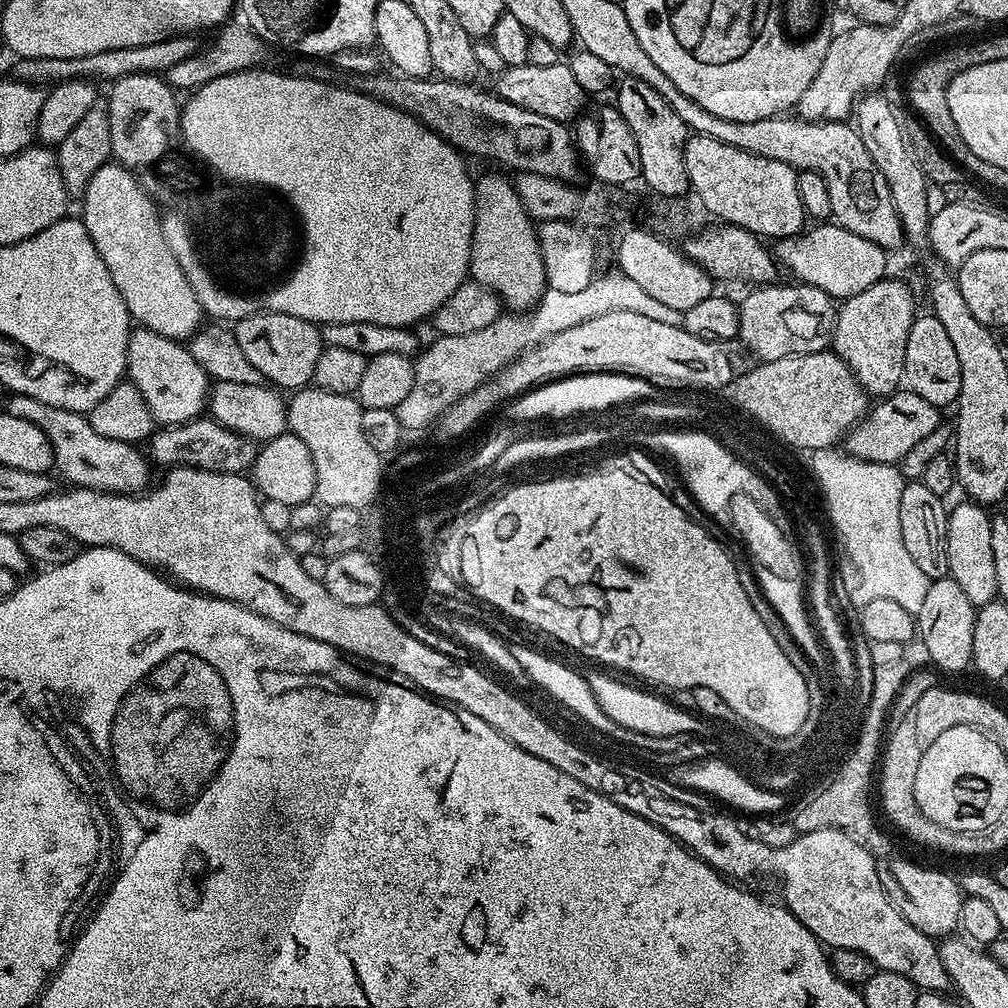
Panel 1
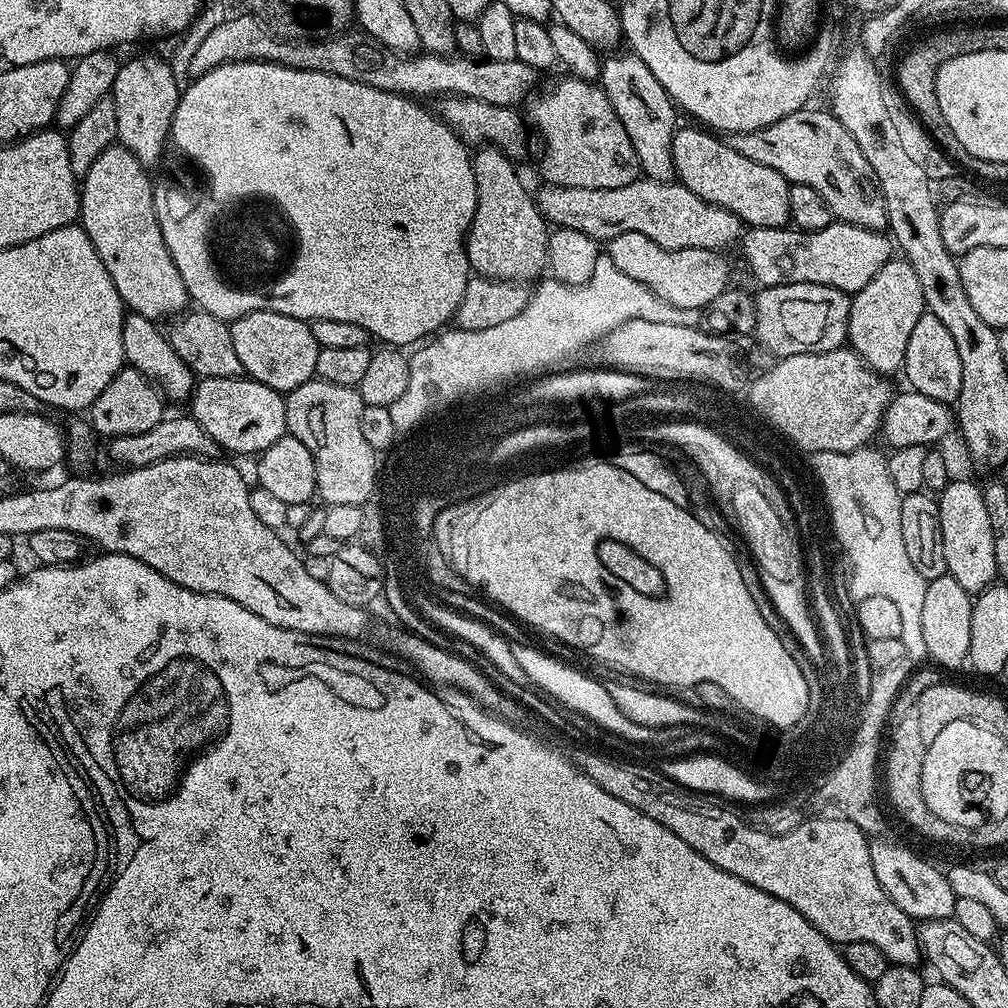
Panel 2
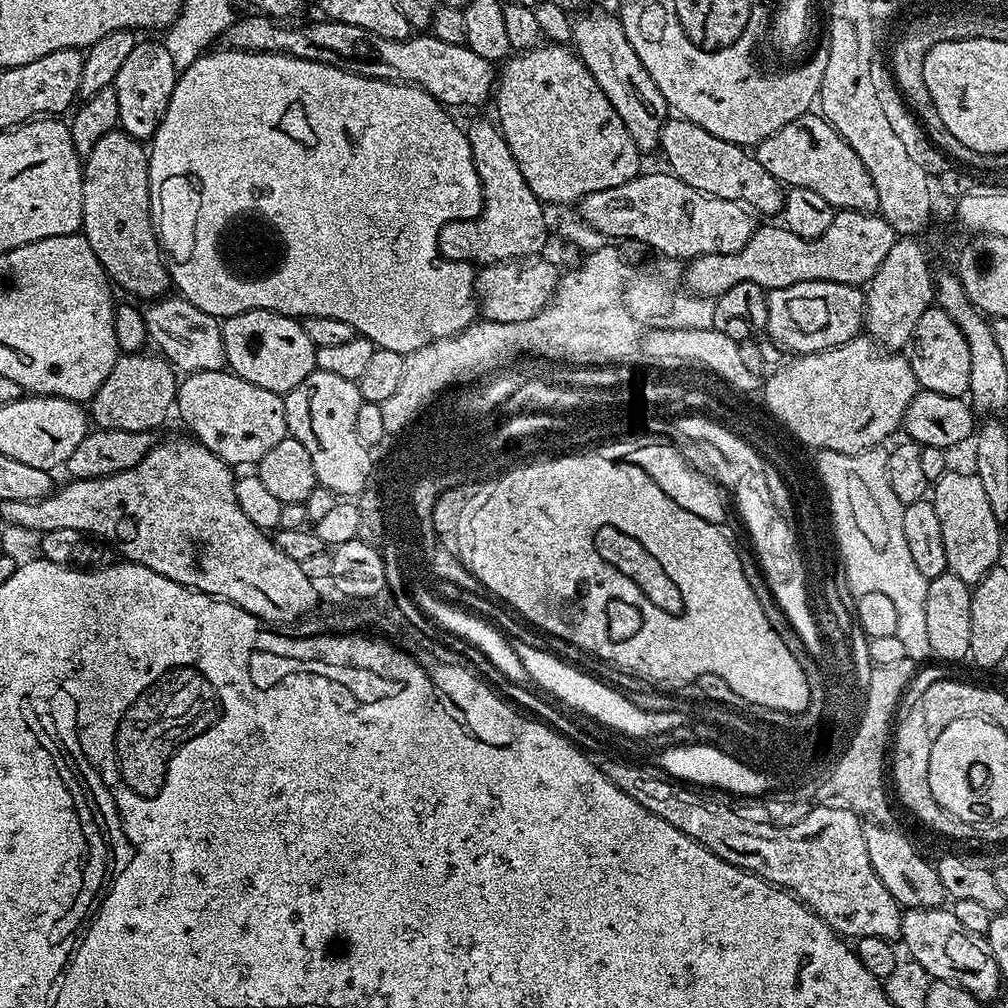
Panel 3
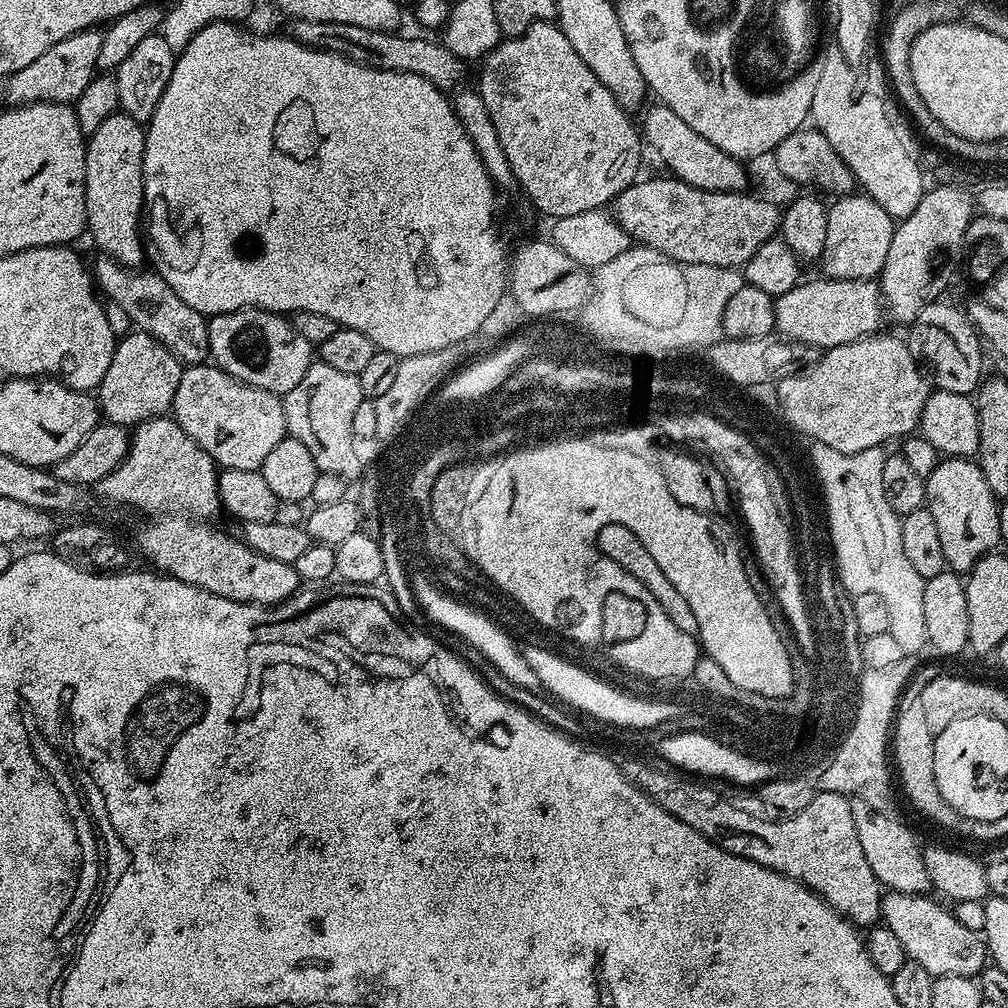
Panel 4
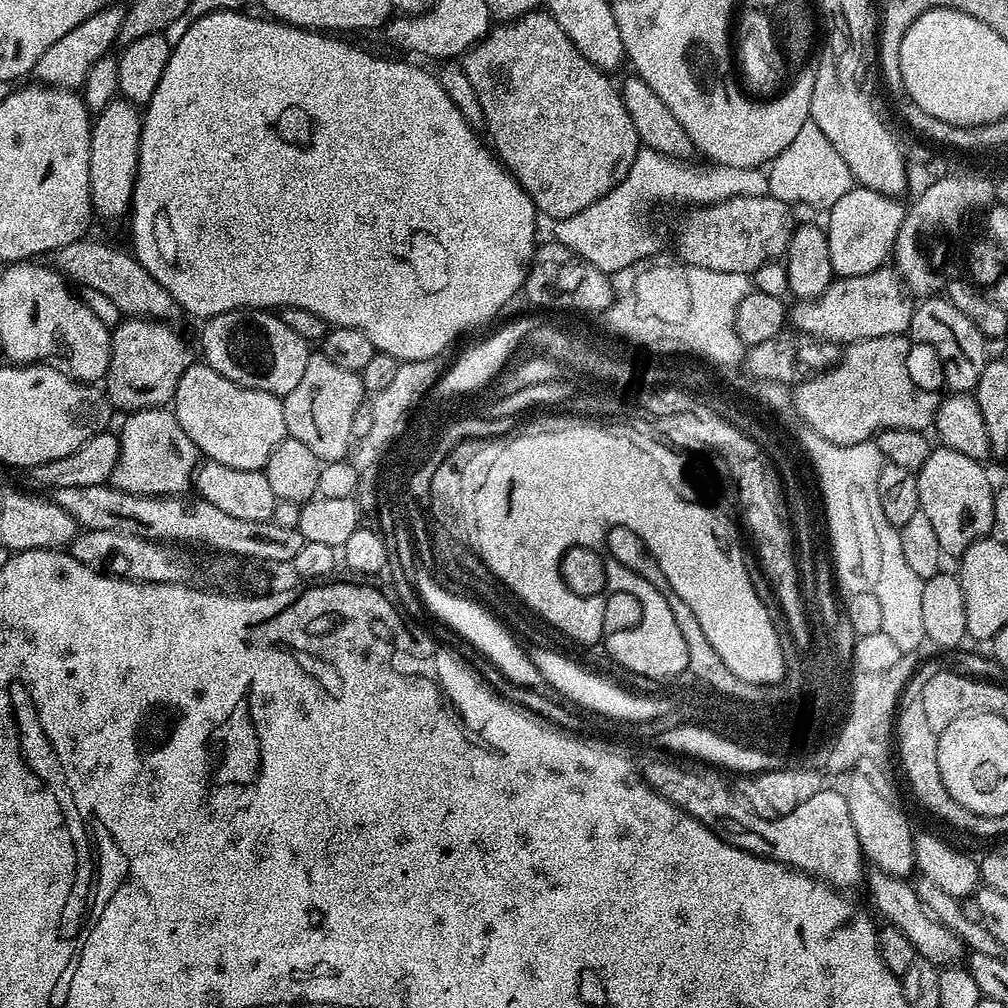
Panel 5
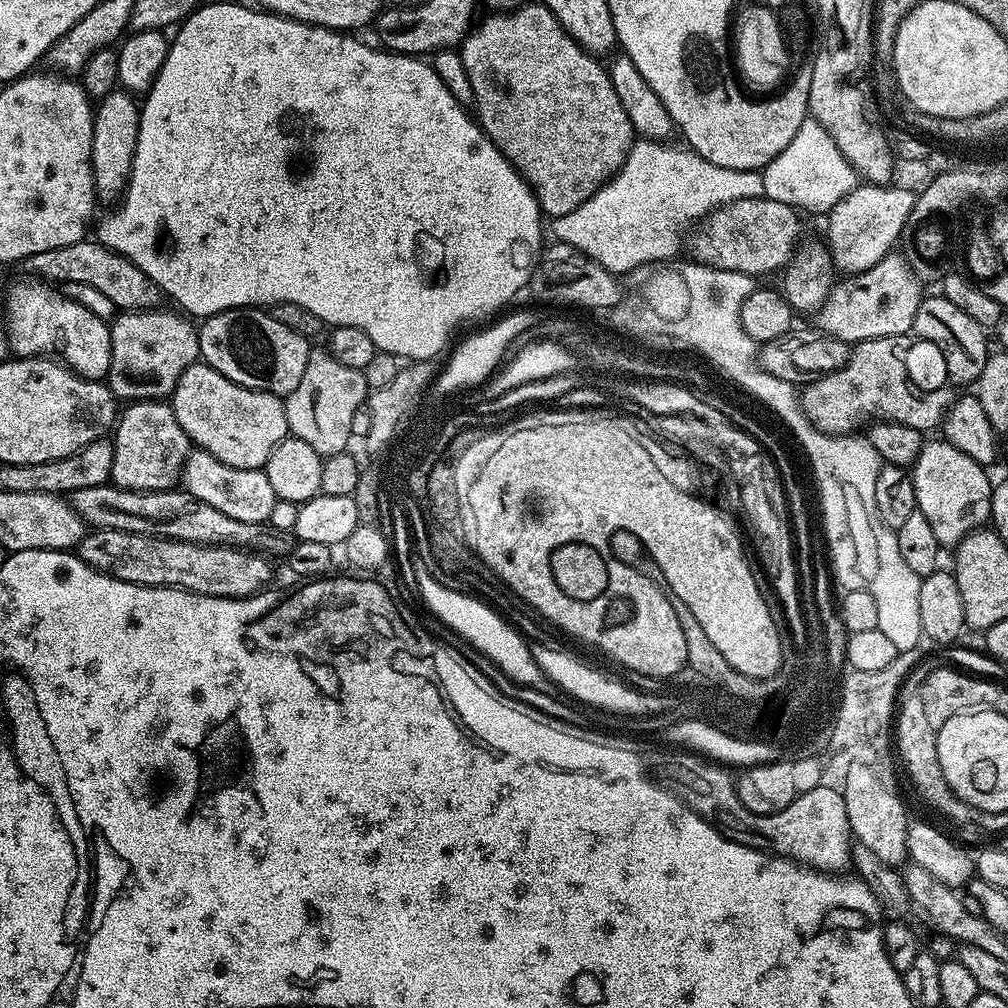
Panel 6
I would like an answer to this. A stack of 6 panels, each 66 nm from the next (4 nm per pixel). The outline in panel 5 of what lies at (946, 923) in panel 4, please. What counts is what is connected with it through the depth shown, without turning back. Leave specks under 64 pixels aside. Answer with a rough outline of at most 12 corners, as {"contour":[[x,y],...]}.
{"contour":[[872,868],[866,888],[887,923],[937,966],[963,941],[925,910],[907,879]]}

